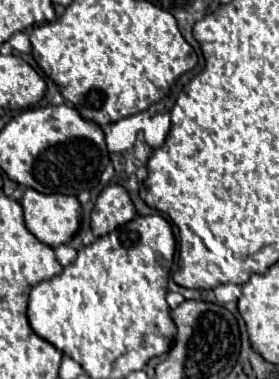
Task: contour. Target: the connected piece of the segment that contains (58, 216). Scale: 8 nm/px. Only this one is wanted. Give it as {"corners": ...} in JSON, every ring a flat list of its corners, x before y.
{"corners":[[27,189,21,199,27,229,49,247,69,243,79,229,81,205,75,195,45,195]]}

